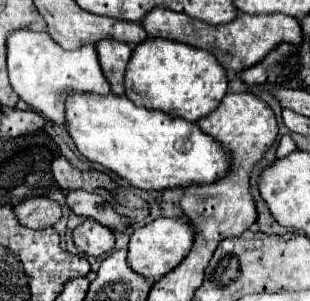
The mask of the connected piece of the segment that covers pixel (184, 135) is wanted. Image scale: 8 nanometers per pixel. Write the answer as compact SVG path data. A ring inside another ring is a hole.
M71 94L67 98L67 124L69 136L87 160L105 166L141 190L211 184L231 168L231 152L203 134L197 124L135 106L125 96Z

